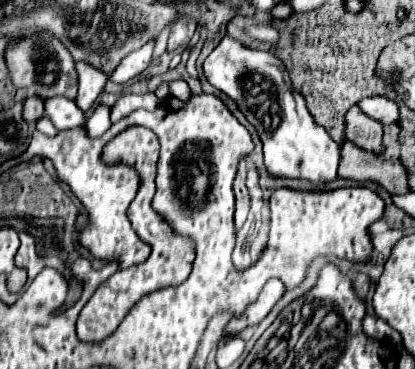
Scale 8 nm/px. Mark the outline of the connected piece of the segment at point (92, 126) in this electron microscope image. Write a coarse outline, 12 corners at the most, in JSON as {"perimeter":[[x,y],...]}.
{"perimeter":[[98,105],[88,119],[88,137],[100,137],[112,123],[108,107]]}

